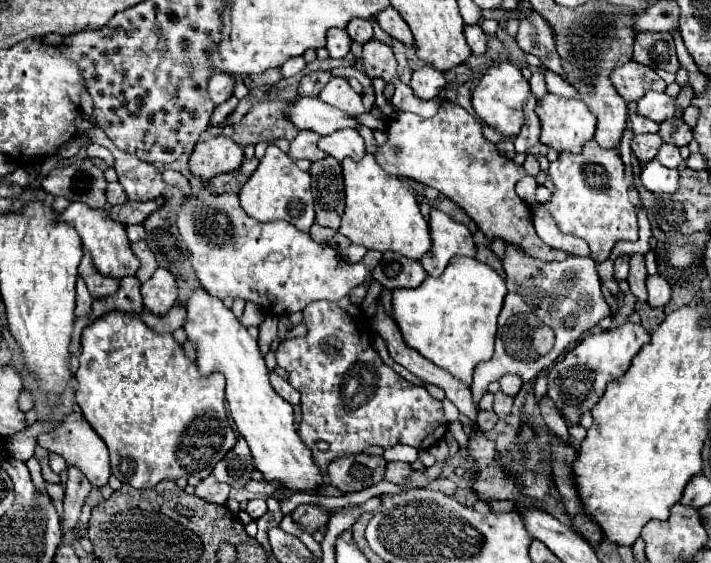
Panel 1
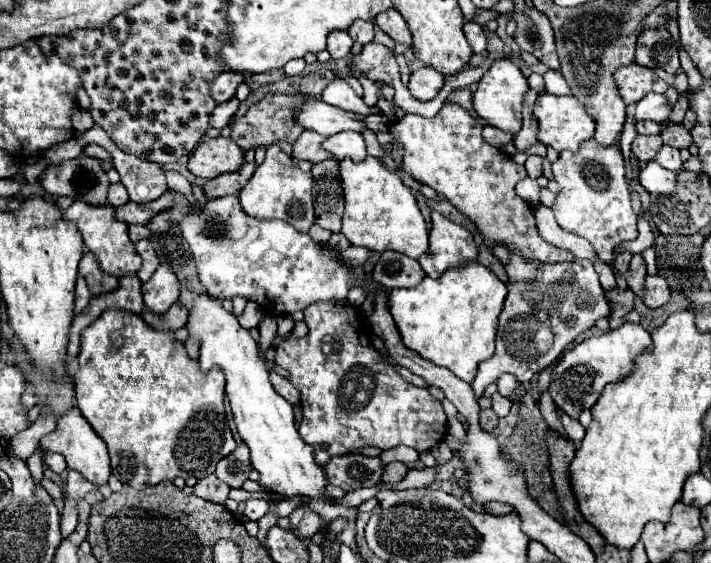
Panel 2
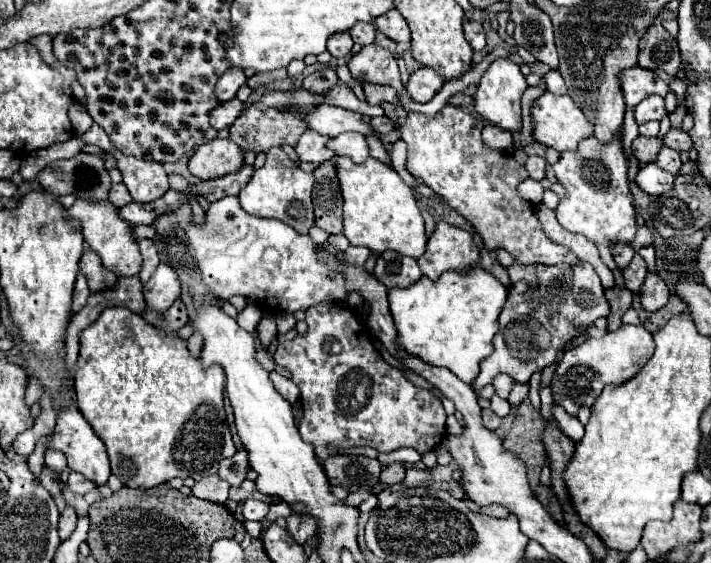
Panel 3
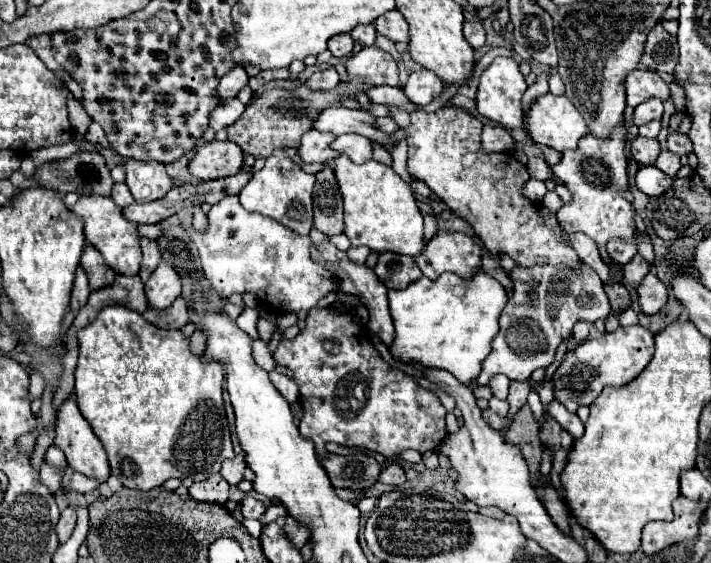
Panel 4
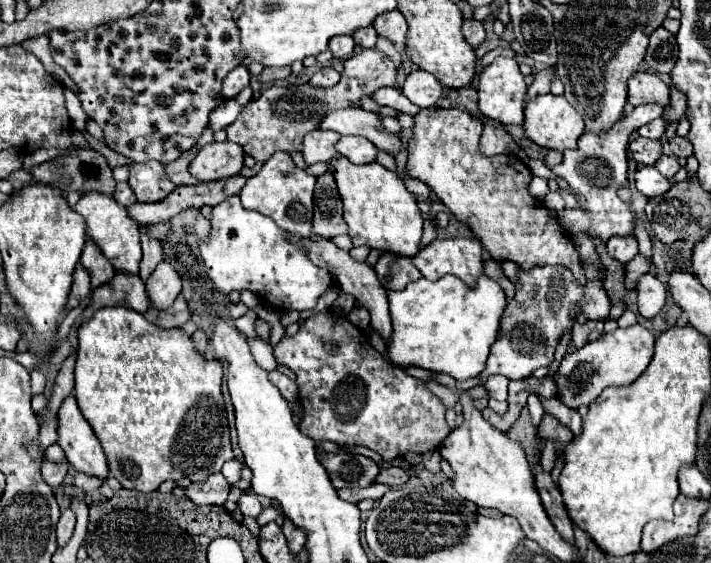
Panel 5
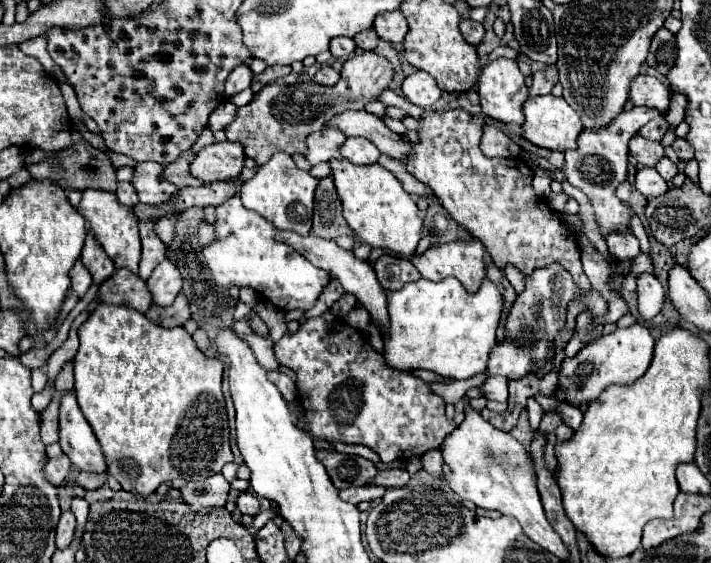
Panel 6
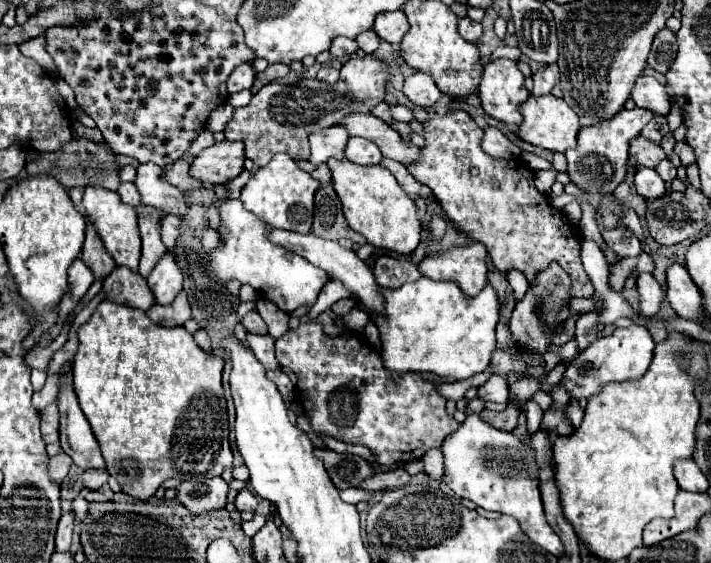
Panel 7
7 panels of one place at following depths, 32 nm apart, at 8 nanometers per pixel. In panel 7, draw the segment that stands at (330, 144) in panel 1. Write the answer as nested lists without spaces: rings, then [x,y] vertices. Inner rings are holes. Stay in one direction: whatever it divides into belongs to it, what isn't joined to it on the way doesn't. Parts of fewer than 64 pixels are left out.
[[[350,138],[344,154],[354,164],[362,164],[362,166],[374,166],[380,164],[382,160],[382,152],[368,138]]]

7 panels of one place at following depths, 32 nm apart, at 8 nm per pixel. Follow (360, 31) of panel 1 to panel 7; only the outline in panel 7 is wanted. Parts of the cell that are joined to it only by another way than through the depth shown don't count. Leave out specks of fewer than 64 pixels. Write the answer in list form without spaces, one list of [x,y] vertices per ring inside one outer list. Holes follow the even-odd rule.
[[[366,30],[364,34],[360,34],[360,36],[356,38],[356,42],[358,42],[358,46],[360,46],[366,54],[374,54],[374,52],[378,50],[380,38],[376,36],[376,32],[374,32],[374,30]]]

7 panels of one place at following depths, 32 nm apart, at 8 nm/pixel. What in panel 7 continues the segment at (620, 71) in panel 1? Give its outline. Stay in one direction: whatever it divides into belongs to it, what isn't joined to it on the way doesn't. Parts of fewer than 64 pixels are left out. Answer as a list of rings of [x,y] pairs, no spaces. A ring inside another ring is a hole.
[[[640,76],[632,88],[632,98],[636,106],[646,108],[654,112],[656,116],[668,116],[670,112],[670,102],[664,86],[652,78],[652,76]]]

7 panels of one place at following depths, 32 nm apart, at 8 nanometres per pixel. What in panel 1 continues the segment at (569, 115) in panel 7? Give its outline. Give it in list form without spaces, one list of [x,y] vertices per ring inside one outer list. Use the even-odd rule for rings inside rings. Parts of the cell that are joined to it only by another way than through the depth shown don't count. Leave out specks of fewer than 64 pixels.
[[[546,94],[538,100],[536,110],[534,110],[540,118],[540,142],[558,150],[558,152],[580,152],[582,144],[592,140],[594,136],[594,126],[596,126],[596,116],[584,106],[584,102],[576,100],[576,98],[562,98],[562,96],[554,96],[554,94]]]

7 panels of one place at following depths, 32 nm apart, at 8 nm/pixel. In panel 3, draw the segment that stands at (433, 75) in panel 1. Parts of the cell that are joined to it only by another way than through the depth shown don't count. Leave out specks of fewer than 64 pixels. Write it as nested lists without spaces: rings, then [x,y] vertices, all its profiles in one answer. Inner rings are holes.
[[[420,68],[410,74],[410,80],[406,84],[406,92],[414,102],[430,102],[444,86],[444,80],[428,68]]]

